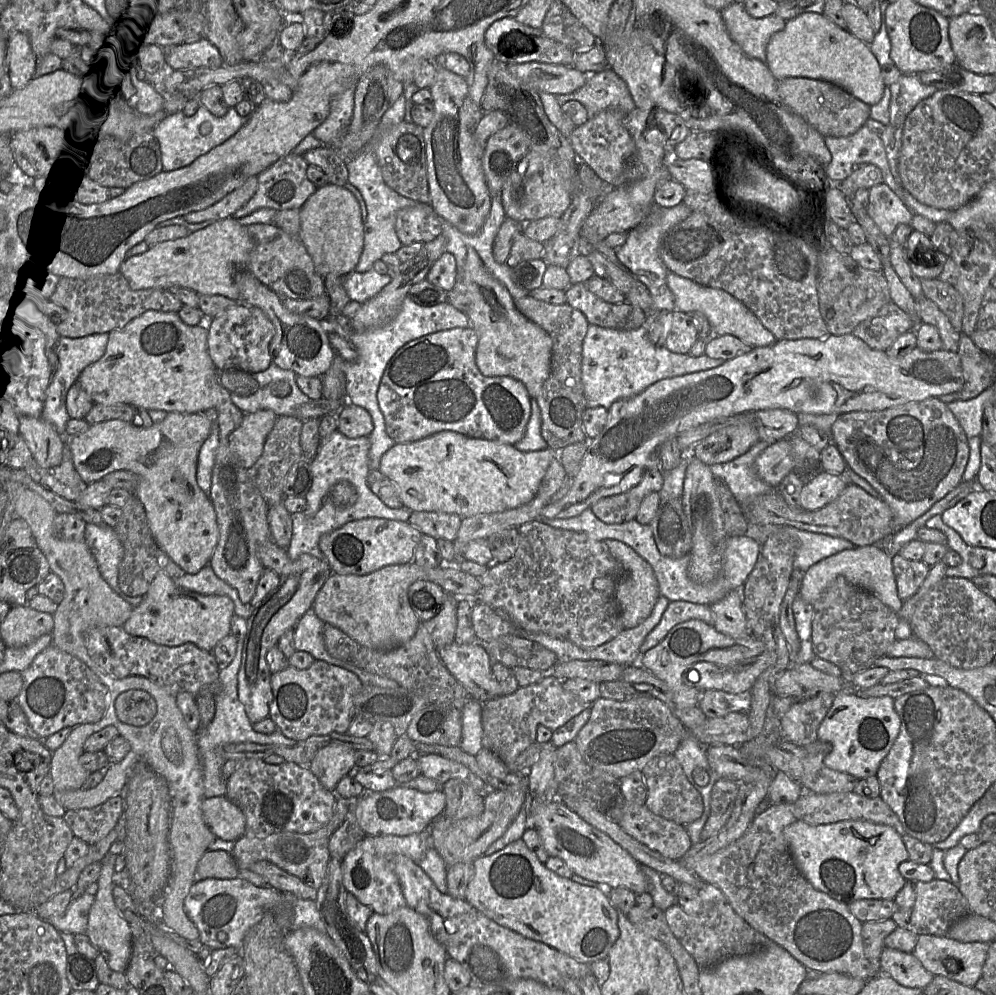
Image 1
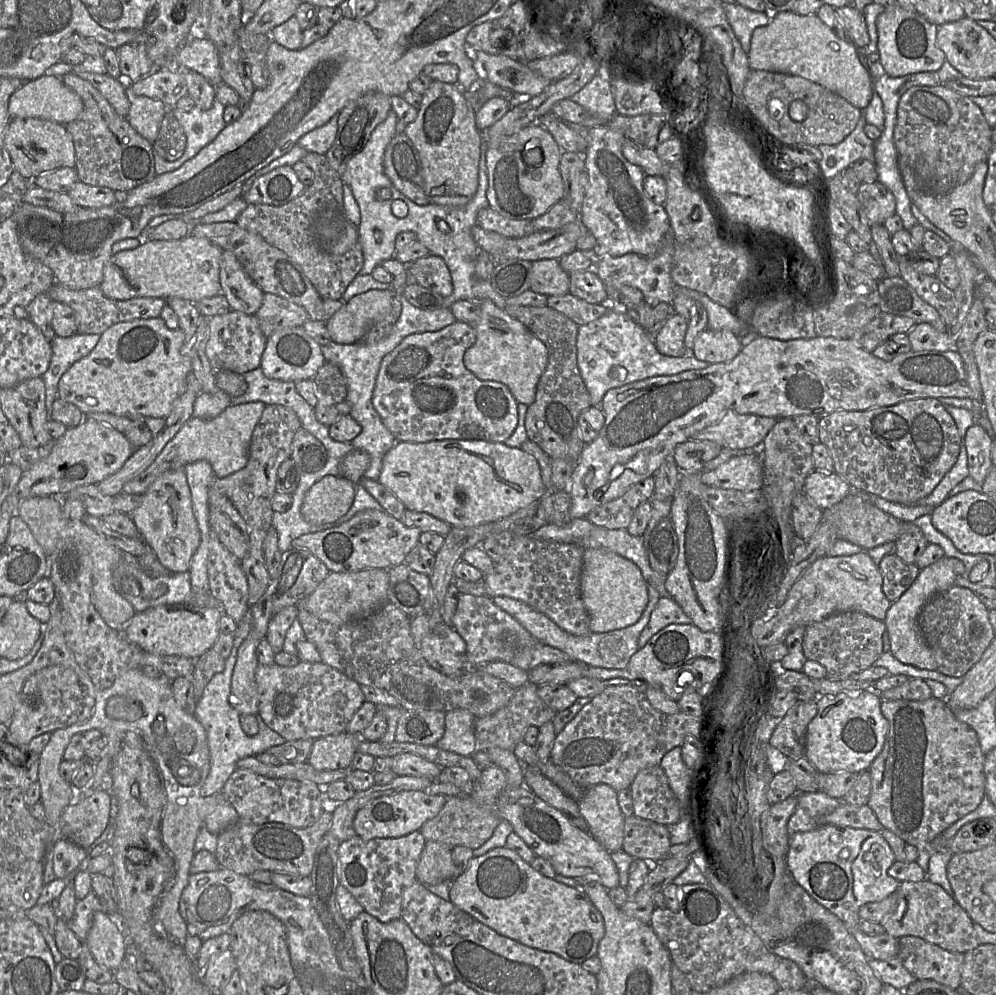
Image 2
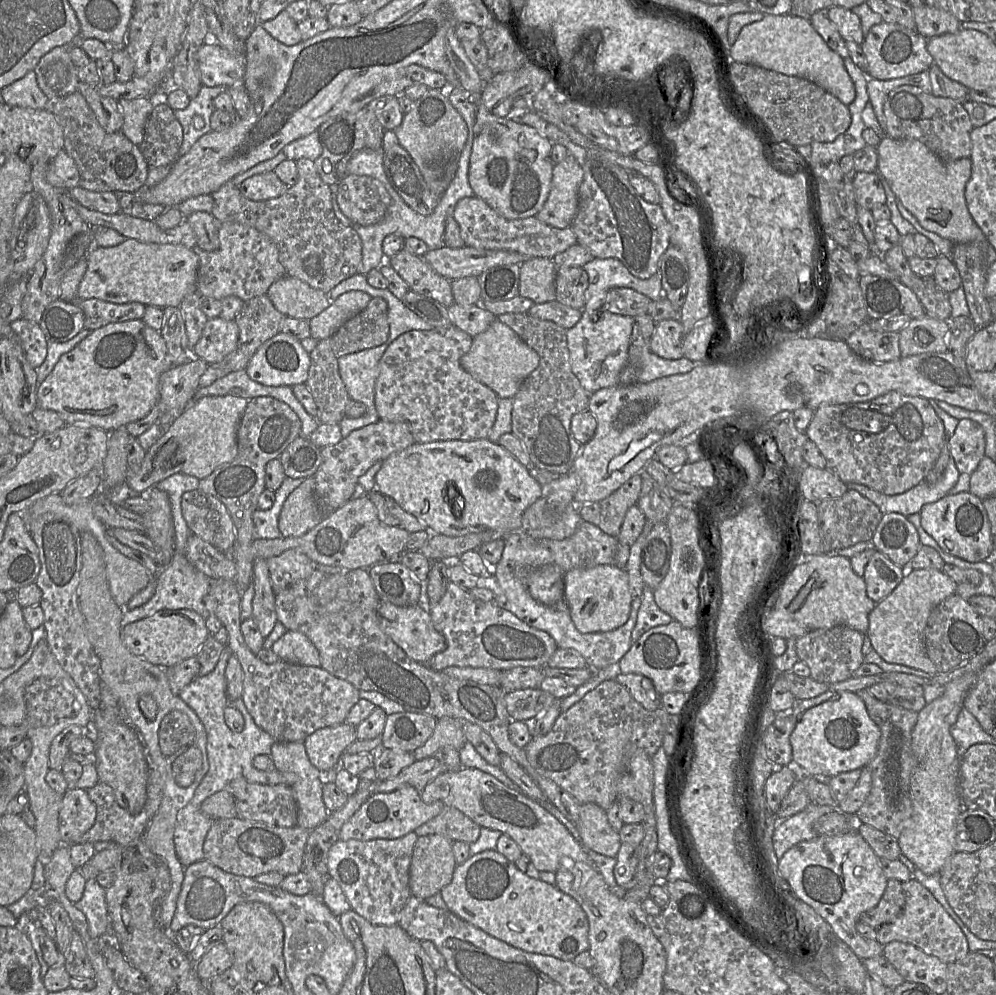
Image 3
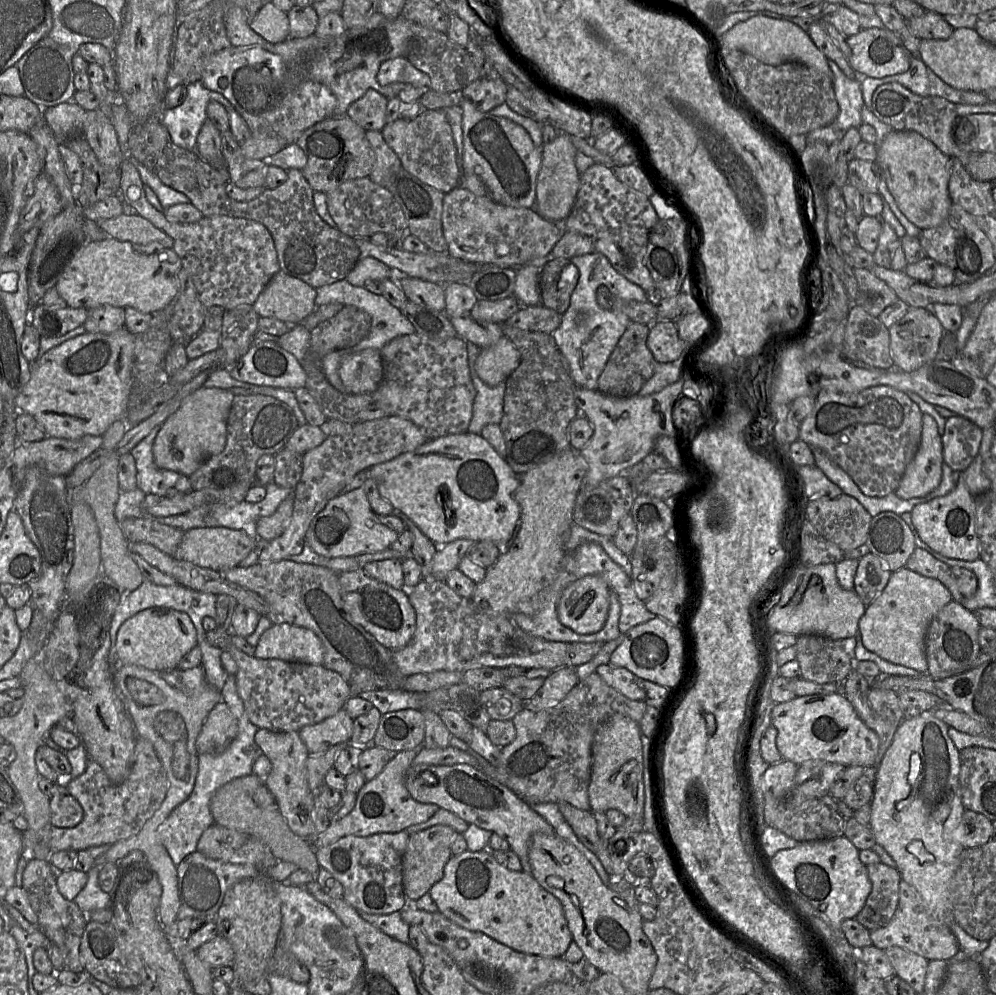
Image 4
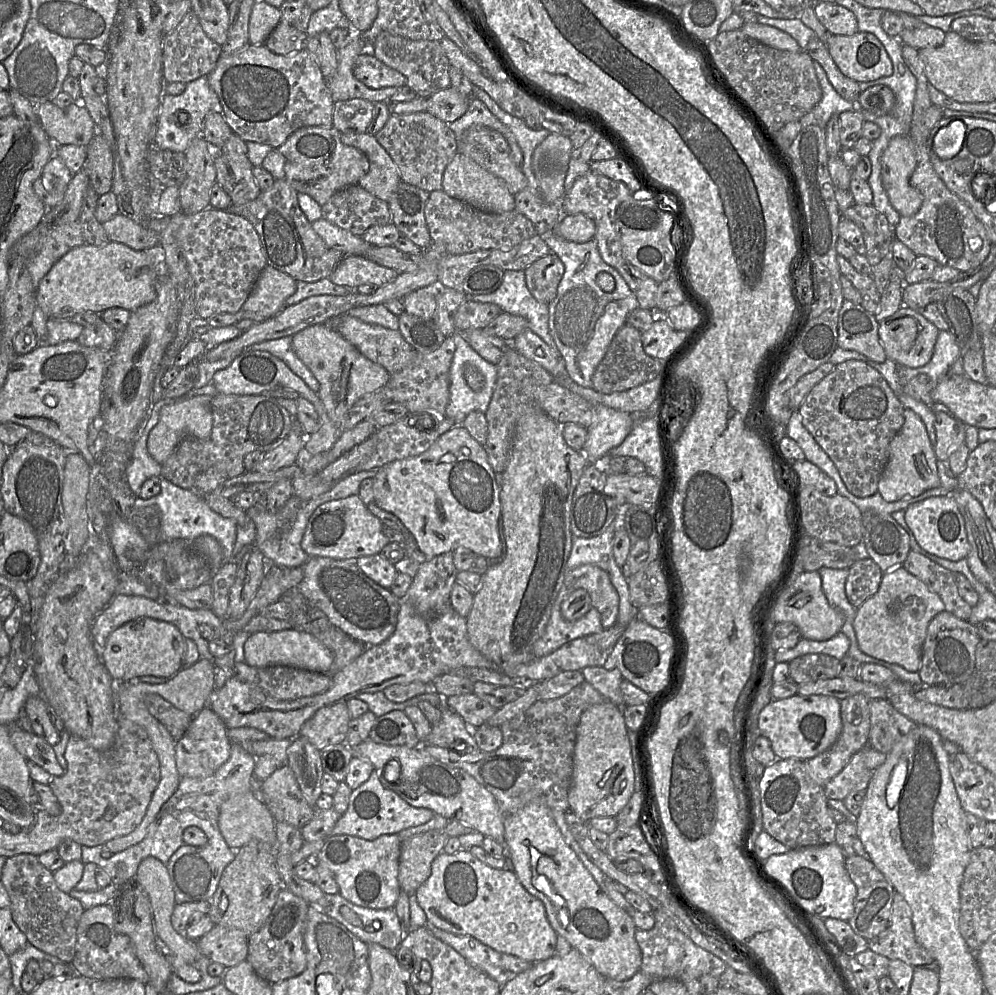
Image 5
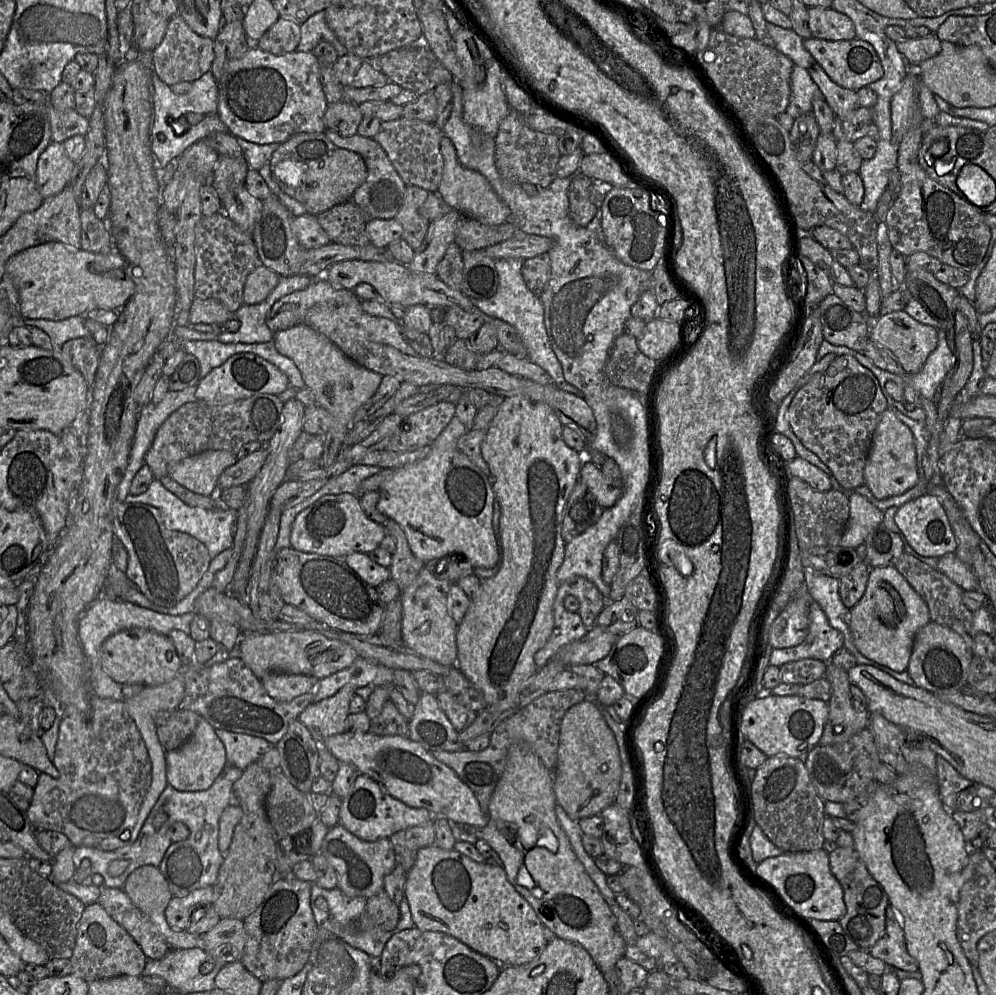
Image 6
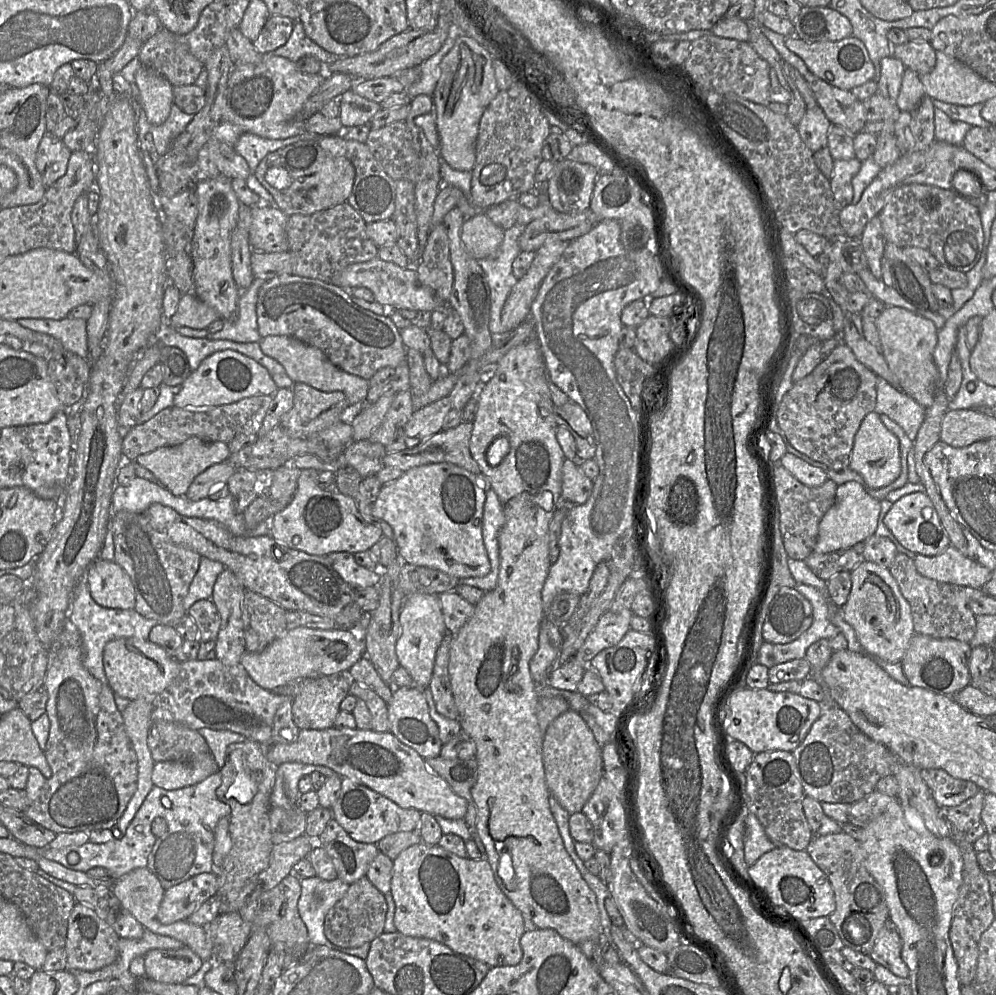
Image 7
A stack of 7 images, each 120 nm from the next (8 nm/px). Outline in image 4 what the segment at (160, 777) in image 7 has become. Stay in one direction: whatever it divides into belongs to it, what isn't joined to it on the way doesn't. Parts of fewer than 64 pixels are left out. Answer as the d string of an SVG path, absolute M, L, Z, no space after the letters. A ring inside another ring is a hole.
M220 701L205 718L196 739L198 754L220 754L235 739L238 732L237 719L228 706Z

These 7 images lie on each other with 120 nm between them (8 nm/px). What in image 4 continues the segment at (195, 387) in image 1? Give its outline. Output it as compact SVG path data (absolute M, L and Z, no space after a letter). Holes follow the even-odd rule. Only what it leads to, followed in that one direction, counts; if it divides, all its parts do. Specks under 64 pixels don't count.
M125 327L108 334L85 332L48 350L42 356L39 356L35 361L31 362L30 379L18 396L14 399L14 406L20 413L27 413L33 416L34 419L43 427L46 436L73 440L79 439L85 435L103 435L113 422L122 418L126 418L127 420L136 337L136 334L130 333Z

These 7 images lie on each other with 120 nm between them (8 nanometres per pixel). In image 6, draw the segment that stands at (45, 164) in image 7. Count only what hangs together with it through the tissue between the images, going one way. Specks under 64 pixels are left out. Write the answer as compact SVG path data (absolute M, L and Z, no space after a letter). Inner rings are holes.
M52 141L40 154L37 163L37 189L45 199L60 193L69 183L76 162L71 160L63 143Z

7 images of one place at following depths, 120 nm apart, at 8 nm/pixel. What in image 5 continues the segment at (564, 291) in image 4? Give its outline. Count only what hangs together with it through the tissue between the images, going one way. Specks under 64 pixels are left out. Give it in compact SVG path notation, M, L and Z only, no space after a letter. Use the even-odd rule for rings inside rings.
M550 251L524 270L527 288L537 301L549 304L555 299L564 269L561 259Z

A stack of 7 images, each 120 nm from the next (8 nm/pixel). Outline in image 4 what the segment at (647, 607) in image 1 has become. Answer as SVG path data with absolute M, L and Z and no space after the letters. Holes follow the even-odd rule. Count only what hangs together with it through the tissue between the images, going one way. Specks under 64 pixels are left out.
M597 575L584 576L567 586L558 604L560 622L578 634L593 634L606 623L610 589Z

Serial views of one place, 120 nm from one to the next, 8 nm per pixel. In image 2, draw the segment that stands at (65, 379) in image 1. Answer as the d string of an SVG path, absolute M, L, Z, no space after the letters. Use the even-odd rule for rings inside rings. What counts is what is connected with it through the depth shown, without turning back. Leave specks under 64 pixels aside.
M75 334L71 337L56 336L51 341L52 356L47 371L42 375L45 384L45 403L48 414L52 409L53 403L58 398L58 383L62 375L72 366L73 363L87 356L97 345L100 334Z

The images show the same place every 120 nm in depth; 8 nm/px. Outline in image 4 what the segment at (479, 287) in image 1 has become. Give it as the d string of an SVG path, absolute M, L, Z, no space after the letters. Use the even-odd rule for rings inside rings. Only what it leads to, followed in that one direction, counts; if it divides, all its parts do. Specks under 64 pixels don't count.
M503 336L496 344L480 351L475 361L475 370L486 385L495 387L505 383L519 364L519 351Z

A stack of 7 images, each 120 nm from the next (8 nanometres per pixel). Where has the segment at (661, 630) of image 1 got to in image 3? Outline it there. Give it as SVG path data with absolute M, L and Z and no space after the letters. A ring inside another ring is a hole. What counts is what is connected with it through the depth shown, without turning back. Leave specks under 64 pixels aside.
M645 585L642 601L639 607L636 624L632 631L632 641L636 642L648 630L662 625L668 625L673 618L663 612L656 604L653 590Z

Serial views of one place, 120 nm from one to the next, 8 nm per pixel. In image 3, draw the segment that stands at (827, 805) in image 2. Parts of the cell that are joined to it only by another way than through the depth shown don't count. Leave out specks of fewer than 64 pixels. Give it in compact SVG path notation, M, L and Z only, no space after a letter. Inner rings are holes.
M810 802L804 810L784 821L779 821L772 836L777 857L780 859L788 849L799 842L812 840L819 836L814 830L815 821L834 809L839 809L839 807L823 806Z

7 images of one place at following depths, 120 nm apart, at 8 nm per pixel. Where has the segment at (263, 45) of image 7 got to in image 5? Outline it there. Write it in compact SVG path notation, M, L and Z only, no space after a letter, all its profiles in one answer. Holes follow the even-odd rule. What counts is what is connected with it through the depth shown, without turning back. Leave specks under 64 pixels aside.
M280 21L268 36L264 45L275 54L287 55L307 49L307 42L306 32Z

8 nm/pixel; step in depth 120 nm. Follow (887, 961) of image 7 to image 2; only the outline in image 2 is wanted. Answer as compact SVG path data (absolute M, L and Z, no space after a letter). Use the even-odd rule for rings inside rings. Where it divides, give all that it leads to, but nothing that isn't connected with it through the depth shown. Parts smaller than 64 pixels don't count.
M924 879L919 882L903 881L897 889L896 909L880 923L885 933L899 939L916 936L950 952L966 953L980 944L974 922L968 913L940 885Z

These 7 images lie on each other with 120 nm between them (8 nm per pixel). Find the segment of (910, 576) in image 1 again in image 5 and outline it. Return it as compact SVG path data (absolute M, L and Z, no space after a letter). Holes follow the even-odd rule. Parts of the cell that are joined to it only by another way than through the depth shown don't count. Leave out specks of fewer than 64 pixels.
M869 557L857 560L848 569L845 594L849 603L858 608L878 591L884 572Z

